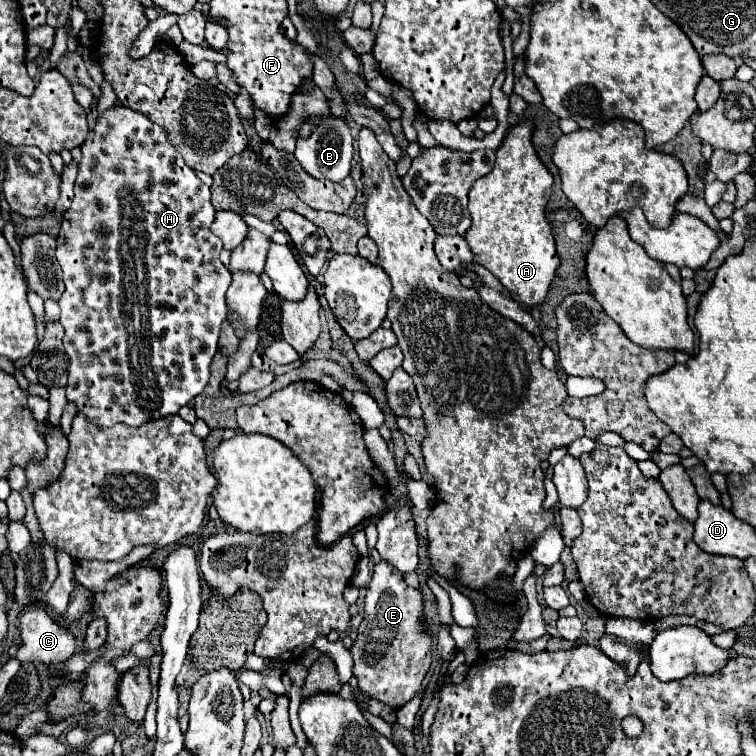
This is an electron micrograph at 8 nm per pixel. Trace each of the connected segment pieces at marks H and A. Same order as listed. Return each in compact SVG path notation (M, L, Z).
M110 107L104 115L98 115L98 123L94 131L82 145L82 159L80 171L74 185L74 203L64 213L64 221L56 248L58 263L64 271L64 285L66 291L60 297L60 323L64 325L64 349L70 357L68 367L68 385L66 395L68 401L78 405L78 411L88 415L90 421L96 421L102 427L112 427L114 423L128 423L128 425L142 425L150 419L160 419L172 413L178 413L182 405L188 405L196 395L202 393L210 379L210 363L218 351L218 337L220 327L228 319L226 309L226 291L232 281L232 273L224 263L220 263L218 255L222 251L222 241L210 231L214 221L216 209L210 203L210 187L206 187L196 173L182 161L180 153L172 149L164 129L148 121L142 113L128 109L128 107Z
M534 121L514 125L496 151L494 169L480 177L470 189L472 229L466 233L478 263L492 271L500 283L528 307L544 301L554 273L560 265L552 227L546 219L546 203L552 195L554 177L540 161L532 145Z

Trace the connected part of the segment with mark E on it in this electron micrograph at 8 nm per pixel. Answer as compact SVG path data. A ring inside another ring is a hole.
M382 559L374 565L364 603L364 621L352 645L358 687L390 707L402 707L420 691L432 661L432 641L420 623L422 595L418 589L406 585L396 567Z

